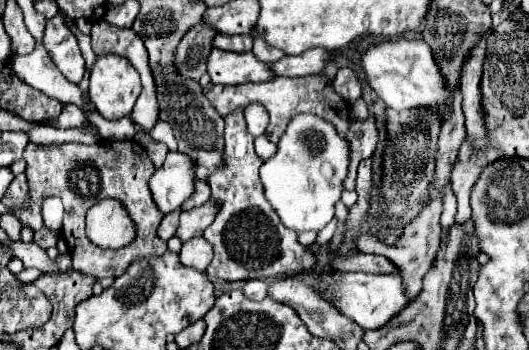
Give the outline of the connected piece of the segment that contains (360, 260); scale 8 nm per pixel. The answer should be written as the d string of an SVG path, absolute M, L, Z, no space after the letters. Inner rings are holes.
M354 255L354 257L336 257L332 267L338 271L364 271L364 273L384 273L396 275L400 269L392 265L386 257L380 255Z

